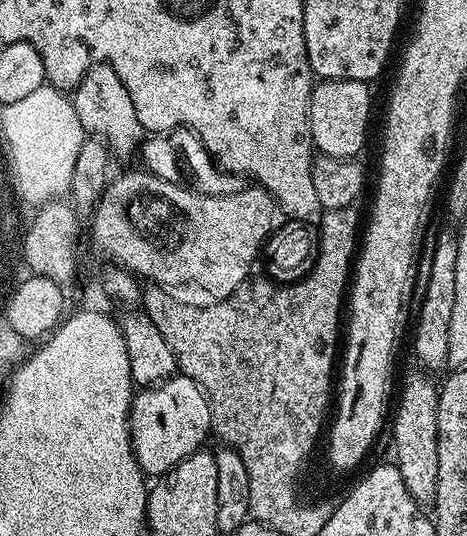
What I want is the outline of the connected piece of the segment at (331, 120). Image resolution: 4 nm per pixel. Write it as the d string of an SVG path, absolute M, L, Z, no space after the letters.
M322 80L311 89L310 135L319 155L351 160L359 157L370 126L370 89L367 83L356 80Z

